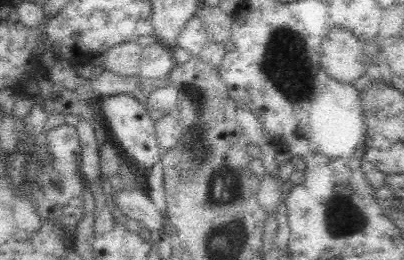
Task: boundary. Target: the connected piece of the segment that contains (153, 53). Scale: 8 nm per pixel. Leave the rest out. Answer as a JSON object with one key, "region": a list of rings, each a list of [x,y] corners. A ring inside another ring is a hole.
{"region":[[[155,39],[153,44],[142,48],[138,68],[139,75],[145,78],[167,78],[171,69],[176,65],[173,61],[172,49]]]}

